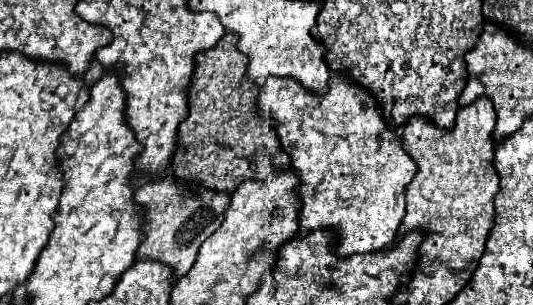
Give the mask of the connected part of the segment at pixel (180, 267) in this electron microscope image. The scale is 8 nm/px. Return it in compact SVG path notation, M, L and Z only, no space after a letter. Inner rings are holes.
M171 176L161 182L147 182L135 192L135 204L145 210L141 226L145 240L137 248L135 260L157 260L167 264L175 274L173 284L191 270L201 242L221 226L223 212L231 200L229 194L211 194L211 190L203 192L201 188L197 194L199 196L187 194Z

